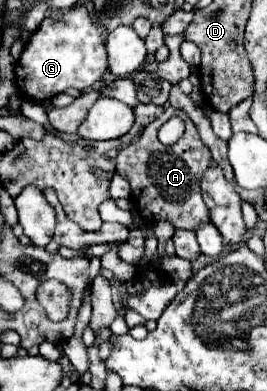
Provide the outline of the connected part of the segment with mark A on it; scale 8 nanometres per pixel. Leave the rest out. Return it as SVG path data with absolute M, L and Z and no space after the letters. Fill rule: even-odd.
M167 107L157 121L145 127L139 141L133 141L117 155L117 173L129 179L131 199L137 201L135 207L145 223L169 221L175 229L197 231L197 227L209 223L209 209L205 209L205 201L201 199L201 187L199 187L201 177L209 167L209 163L211 163L211 151L203 145L193 121L179 109ZM173 115L181 117L187 129L185 135L175 145L167 147L157 139L157 131Z

